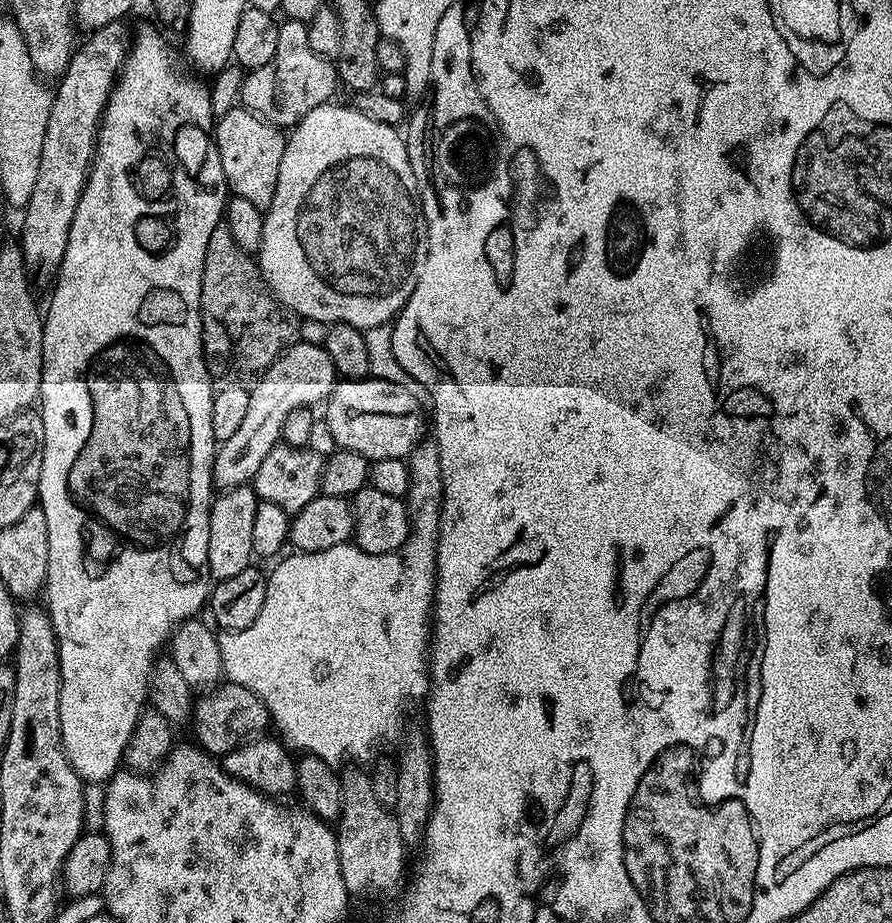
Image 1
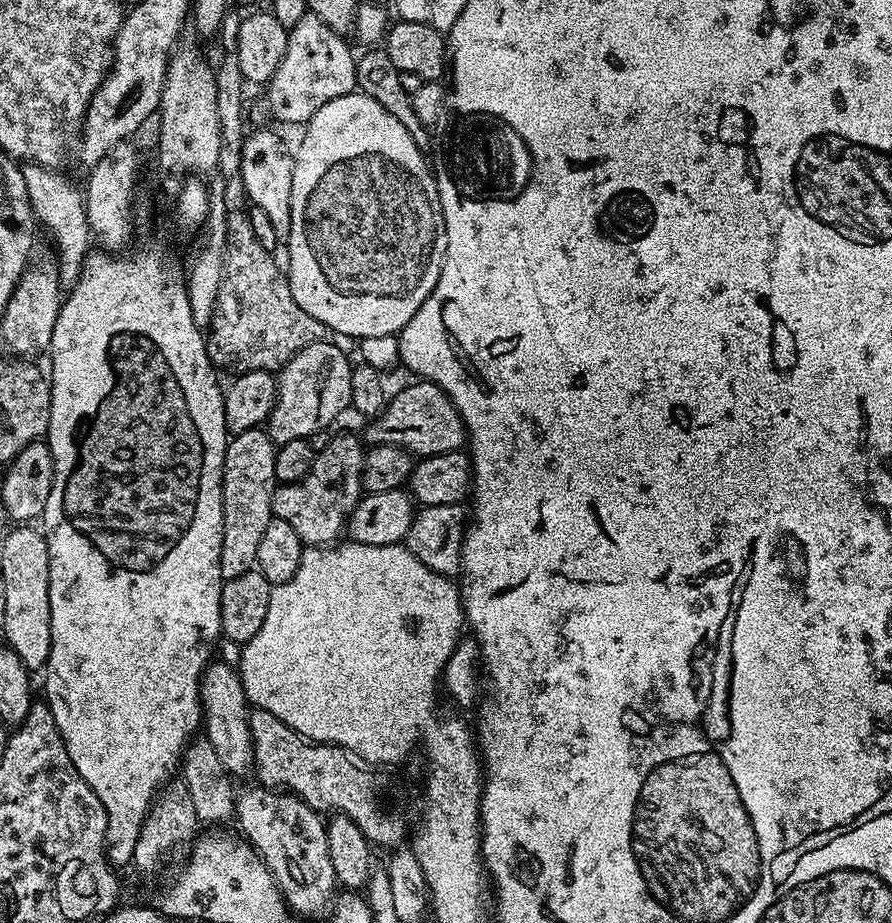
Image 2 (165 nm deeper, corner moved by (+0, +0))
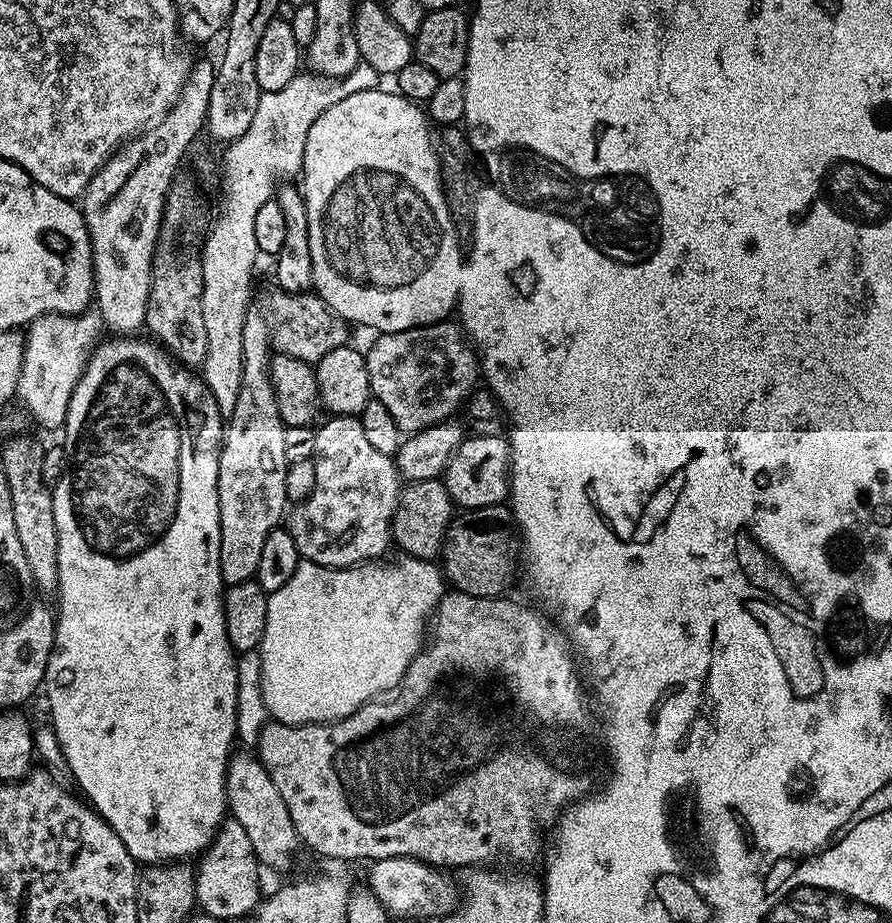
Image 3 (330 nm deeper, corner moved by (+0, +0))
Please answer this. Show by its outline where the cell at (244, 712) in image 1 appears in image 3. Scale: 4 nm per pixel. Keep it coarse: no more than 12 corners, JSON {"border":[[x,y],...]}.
{"border":[[445,591],[387,698],[254,752],[328,860],[532,864],[593,791],[535,607]]}

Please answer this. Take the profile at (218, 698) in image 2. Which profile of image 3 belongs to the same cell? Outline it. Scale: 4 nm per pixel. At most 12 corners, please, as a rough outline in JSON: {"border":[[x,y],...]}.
{"border":[[259,759],[228,761],[231,819],[265,869],[298,849],[290,810]]}

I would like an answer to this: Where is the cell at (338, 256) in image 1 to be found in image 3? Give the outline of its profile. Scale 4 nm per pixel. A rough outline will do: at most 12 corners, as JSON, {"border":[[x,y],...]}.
{"border":[[362,90],[310,126],[315,295],[439,324],[461,237],[421,105]]}

